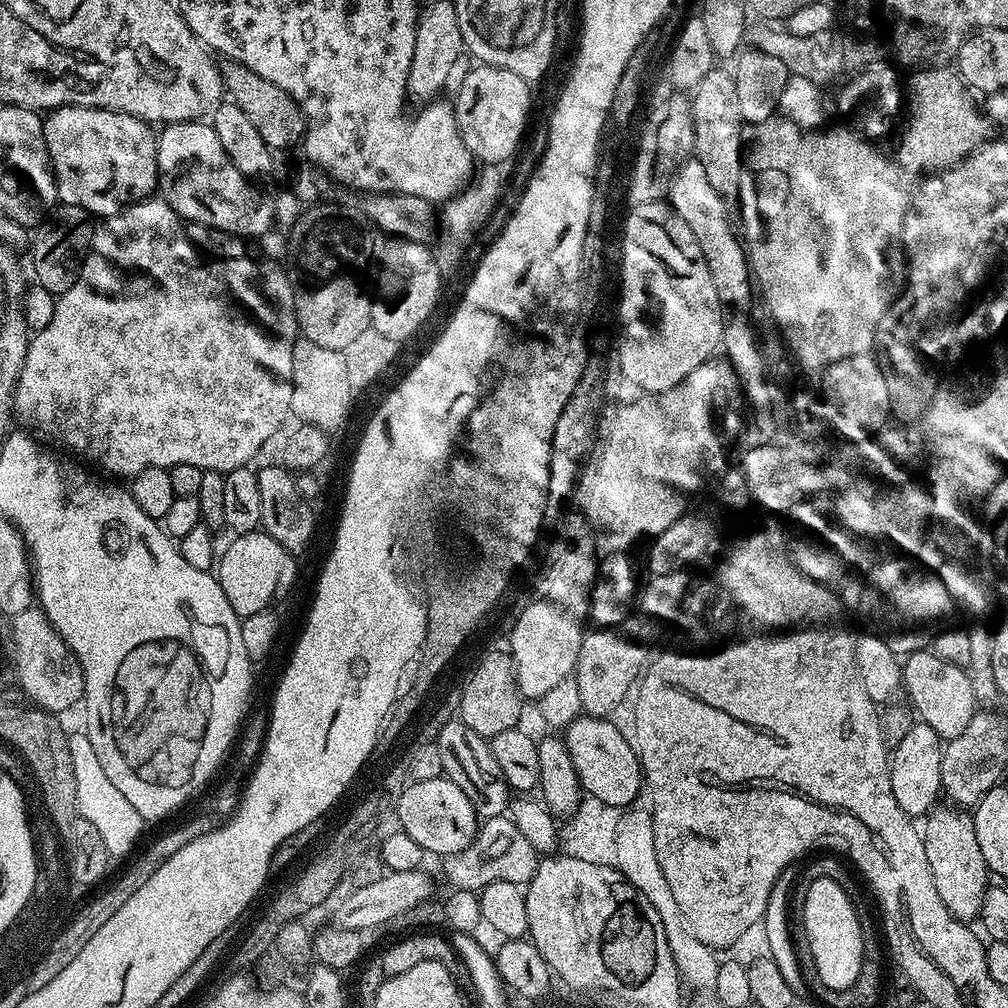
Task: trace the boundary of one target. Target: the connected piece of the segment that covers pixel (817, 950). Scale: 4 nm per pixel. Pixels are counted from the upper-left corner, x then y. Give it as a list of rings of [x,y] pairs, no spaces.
[[[831,875],[820,876],[808,888],[808,893],[802,897],[804,914],[804,933],[810,942],[810,950],[814,958],[814,966],[818,970],[818,978],[827,988],[845,992],[858,979],[864,965],[862,930],[860,929],[858,908],[852,905],[853,897],[842,888]]]

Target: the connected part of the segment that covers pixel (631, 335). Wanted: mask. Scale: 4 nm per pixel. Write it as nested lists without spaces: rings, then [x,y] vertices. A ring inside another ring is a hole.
[[[657,202],[650,204],[637,203],[624,220],[624,261],[620,264],[620,349],[618,355],[621,360],[621,367],[627,380],[627,383],[641,393],[665,392],[670,390],[670,386],[678,386],[678,382],[682,382],[682,378],[686,378],[686,374],[690,374],[690,370],[702,366],[702,362],[713,359],[717,355],[718,349],[721,347],[724,339],[724,326],[726,323],[725,305],[718,298],[718,290],[714,290],[714,278],[710,278],[710,266],[706,266],[706,258],[702,258],[702,249],[698,247],[698,242],[694,239],[690,226],[686,226],[686,222],[682,222],[682,218],[678,218],[678,214],[667,203]]]

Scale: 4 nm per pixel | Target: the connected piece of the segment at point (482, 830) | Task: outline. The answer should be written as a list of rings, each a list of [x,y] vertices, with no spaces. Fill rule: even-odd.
[[[511,815],[487,817],[477,827],[474,842],[458,854],[443,861],[444,876],[453,889],[479,893],[481,888],[490,886],[490,882],[514,882],[527,886],[534,878],[538,863],[538,853],[530,841],[522,835],[522,830],[514,826]]]

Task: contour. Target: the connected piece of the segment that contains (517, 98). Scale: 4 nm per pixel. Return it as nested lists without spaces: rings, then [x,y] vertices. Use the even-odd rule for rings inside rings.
[[[480,64],[475,66],[460,80],[460,89],[456,92],[454,107],[458,130],[462,134],[462,142],[466,142],[466,150],[481,165],[503,165],[503,160],[508,160],[517,155],[522,141],[525,139],[524,127],[528,124],[528,111],[532,108],[532,92],[529,81],[522,79],[514,70],[499,68],[493,64]]]

